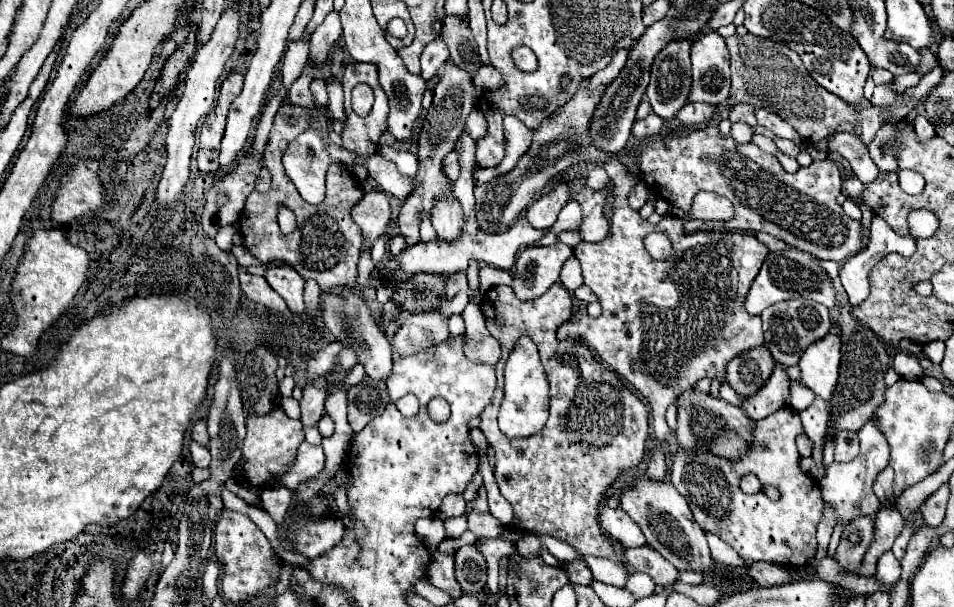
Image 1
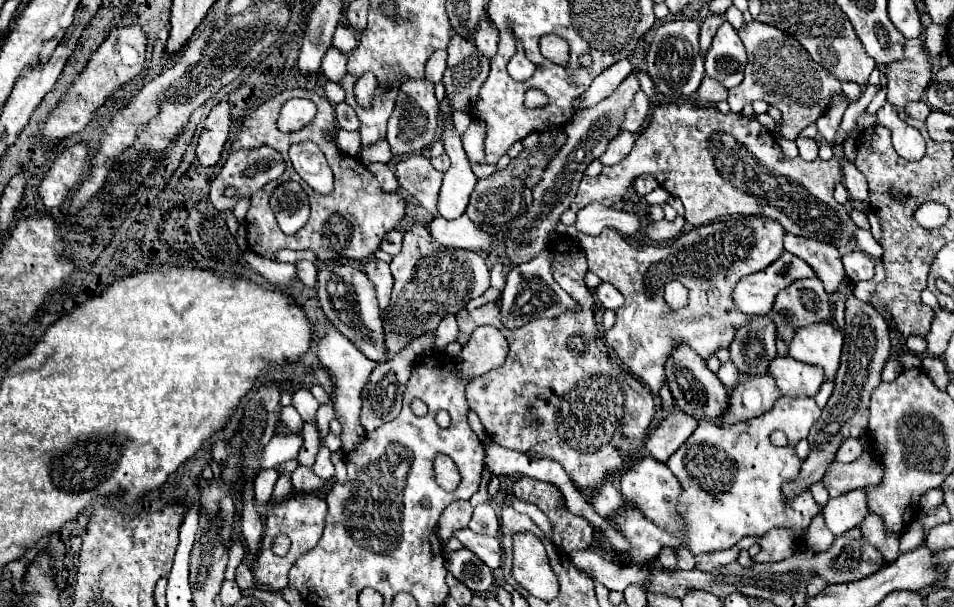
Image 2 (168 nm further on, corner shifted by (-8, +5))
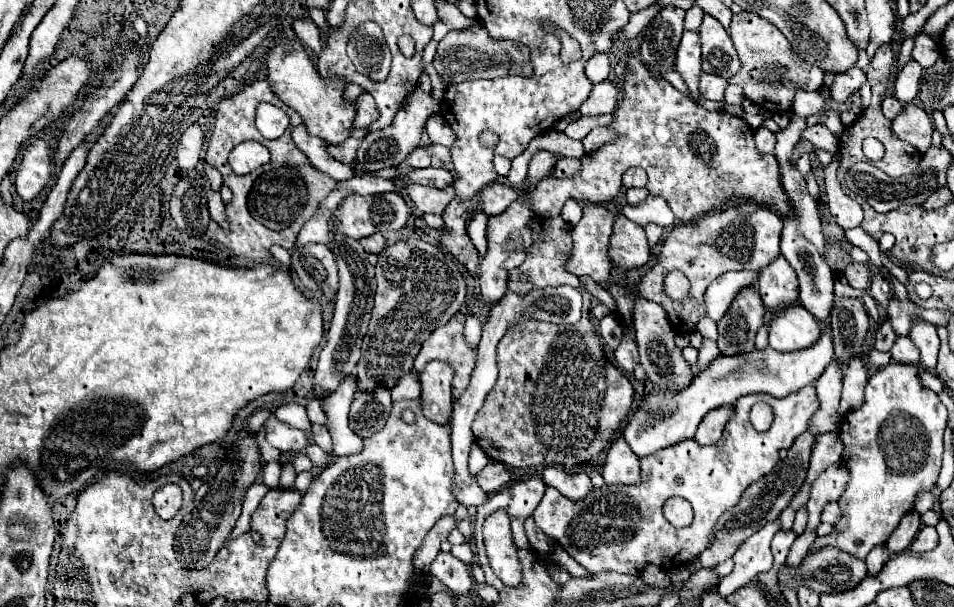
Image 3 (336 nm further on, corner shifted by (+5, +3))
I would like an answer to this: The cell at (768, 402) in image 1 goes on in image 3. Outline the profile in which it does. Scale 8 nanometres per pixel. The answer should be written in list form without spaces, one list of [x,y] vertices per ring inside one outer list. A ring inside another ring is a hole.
[[[721,406],[721,408],[711,410],[709,416],[705,416],[697,428],[697,434],[695,434],[697,444],[703,444],[703,446],[715,444],[721,438],[721,432],[723,432],[731,414],[733,414],[731,406]]]

